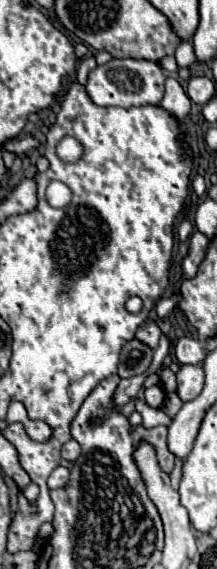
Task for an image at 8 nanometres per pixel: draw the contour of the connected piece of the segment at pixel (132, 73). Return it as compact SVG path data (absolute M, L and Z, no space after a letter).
M110 59L106 65L98 65L90 77L86 91L96 105L158 105L164 95L164 73L154 61L136 61L136 59Z

